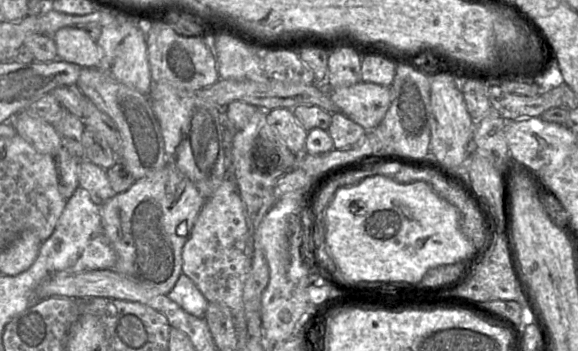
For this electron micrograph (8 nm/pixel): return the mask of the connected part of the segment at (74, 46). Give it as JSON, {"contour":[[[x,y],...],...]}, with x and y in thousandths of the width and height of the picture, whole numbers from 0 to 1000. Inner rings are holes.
{"contour":[[[109,77],[93,100],[100,165],[138,191],[168,191],[176,142],[151,91],[137,77]]]}

